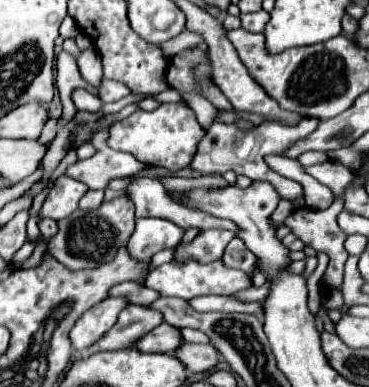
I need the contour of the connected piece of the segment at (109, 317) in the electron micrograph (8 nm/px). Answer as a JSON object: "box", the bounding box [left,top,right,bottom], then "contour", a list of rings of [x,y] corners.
{"box":[70,297,128,351],"contour":[[[116,297],[116,299],[104,299],[90,307],[72,327],[70,331],[70,341],[72,347],[78,351],[84,351],[92,343],[96,343],[118,319],[118,313],[128,305],[126,297]]]}

